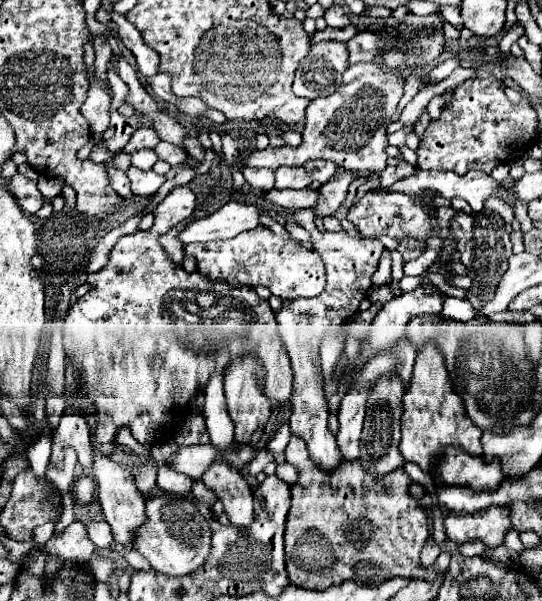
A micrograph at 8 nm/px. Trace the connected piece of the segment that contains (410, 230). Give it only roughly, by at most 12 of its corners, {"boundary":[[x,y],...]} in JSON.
{"boundary":[[363,195],[347,213],[363,237],[447,237],[455,215],[435,217],[407,195]]}

